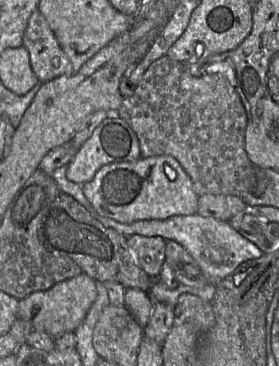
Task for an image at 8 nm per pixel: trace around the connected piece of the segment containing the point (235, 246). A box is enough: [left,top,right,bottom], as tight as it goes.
[52,165,263,284]

